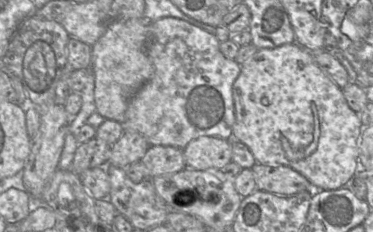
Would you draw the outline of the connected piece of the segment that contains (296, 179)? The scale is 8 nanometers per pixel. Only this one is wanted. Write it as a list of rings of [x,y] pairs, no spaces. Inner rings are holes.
[[[258,164],[251,168],[257,190],[290,196],[311,190],[309,181],[294,169],[278,164]]]

